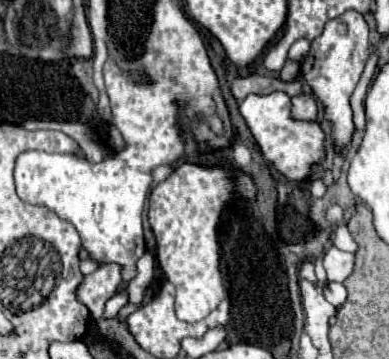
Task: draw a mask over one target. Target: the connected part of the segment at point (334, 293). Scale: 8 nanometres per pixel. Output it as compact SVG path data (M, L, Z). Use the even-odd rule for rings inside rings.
M329 282L325 288L323 288L323 294L325 298L335 306L335 308L341 308L347 300L347 290L343 284L337 284L337 282Z

